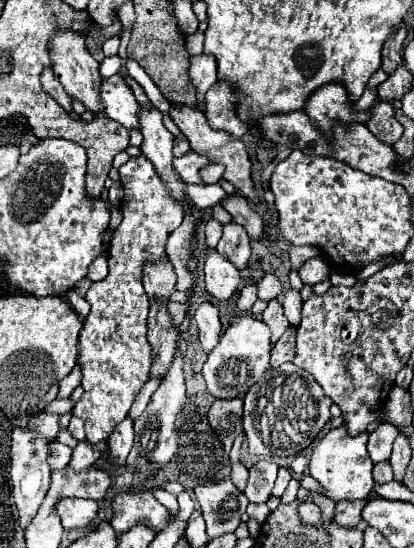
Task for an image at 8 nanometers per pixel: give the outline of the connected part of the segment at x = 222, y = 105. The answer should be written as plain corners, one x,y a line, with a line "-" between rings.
217,82
205,96
207,100
207,122
213,126
213,130
223,130
233,138
243,138
249,132
249,126
241,122
235,114
235,104
241,100
233,88
229,88
227,82

